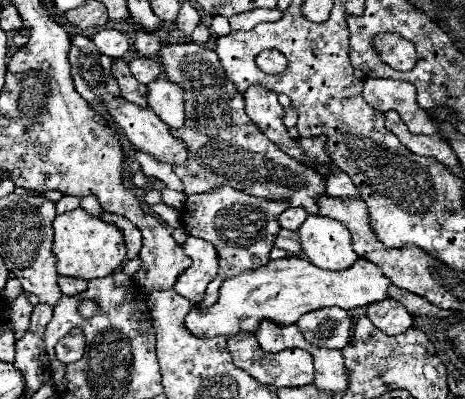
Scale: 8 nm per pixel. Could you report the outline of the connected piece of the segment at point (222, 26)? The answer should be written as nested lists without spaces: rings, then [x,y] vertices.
[[[213,16],[213,18],[211,18],[211,30],[213,30],[215,36],[223,36],[223,34],[231,32],[229,20],[227,20],[227,18],[221,18],[221,16]]]

